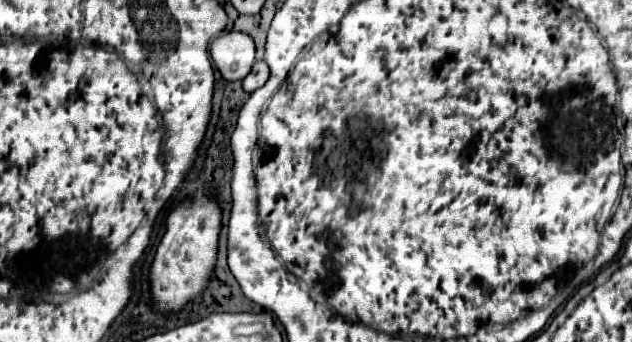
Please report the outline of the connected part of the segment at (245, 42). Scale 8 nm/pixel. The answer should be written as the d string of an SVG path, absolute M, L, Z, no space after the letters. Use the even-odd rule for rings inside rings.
M222 31L210 41L210 55L226 81L242 81L254 65L254 41L242 31Z

